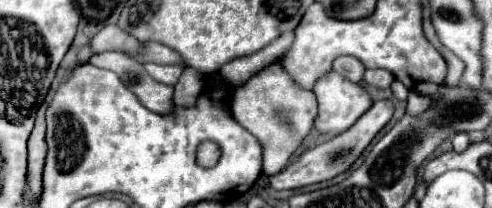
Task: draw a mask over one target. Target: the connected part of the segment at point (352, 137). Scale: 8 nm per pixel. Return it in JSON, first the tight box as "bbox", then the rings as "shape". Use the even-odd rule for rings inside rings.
{"bbox":[259,101,393,191],"shape":[[[375,101],[359,119],[353,127],[349,127],[347,131],[343,131],[341,135],[335,135],[335,137],[329,137],[327,141],[323,143],[317,143],[315,147],[307,149],[299,161],[295,163],[289,163],[283,171],[279,171],[277,175],[273,177],[265,177],[261,175],[259,179],[259,187],[273,188],[277,191],[294,190],[299,187],[305,187],[305,185],[313,185],[313,183],[321,183],[321,181],[329,181],[333,177],[337,177],[339,173],[347,171],[359,157],[361,153],[365,151],[365,147],[373,141],[373,137],[387,125],[387,121],[393,117],[393,103],[391,101]]]}

